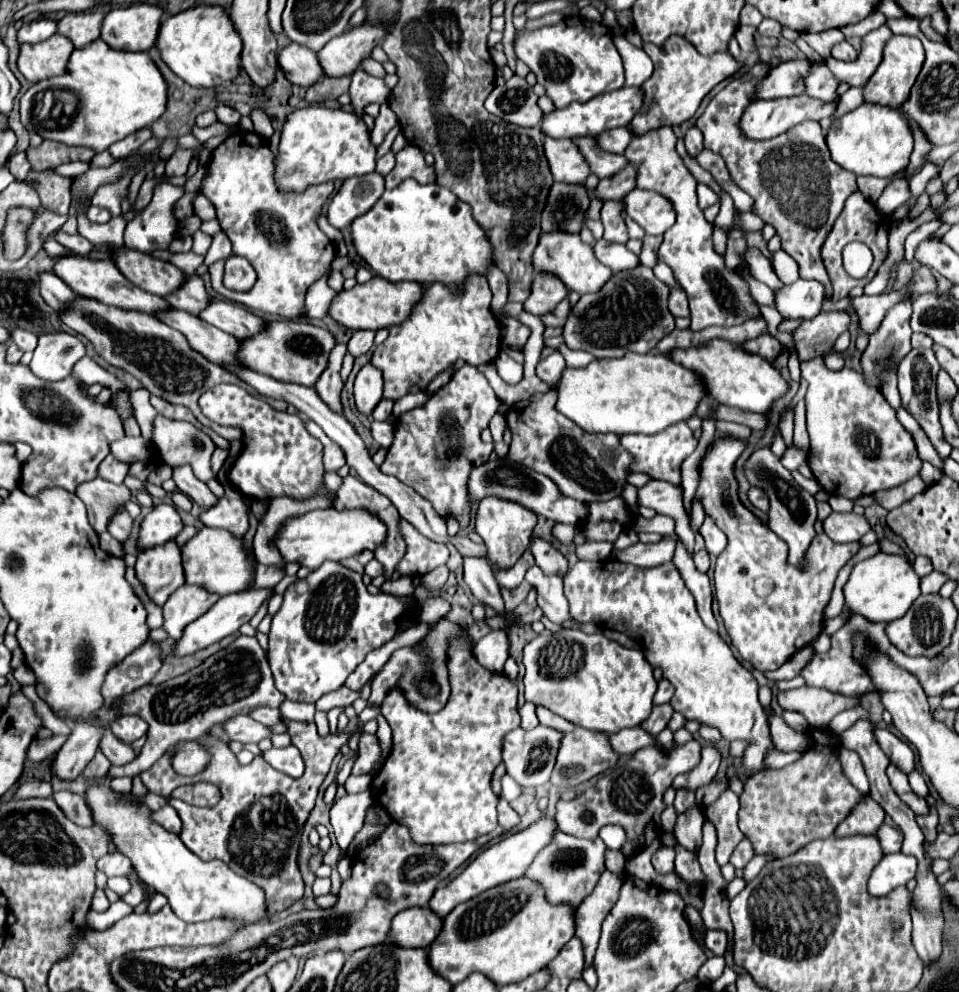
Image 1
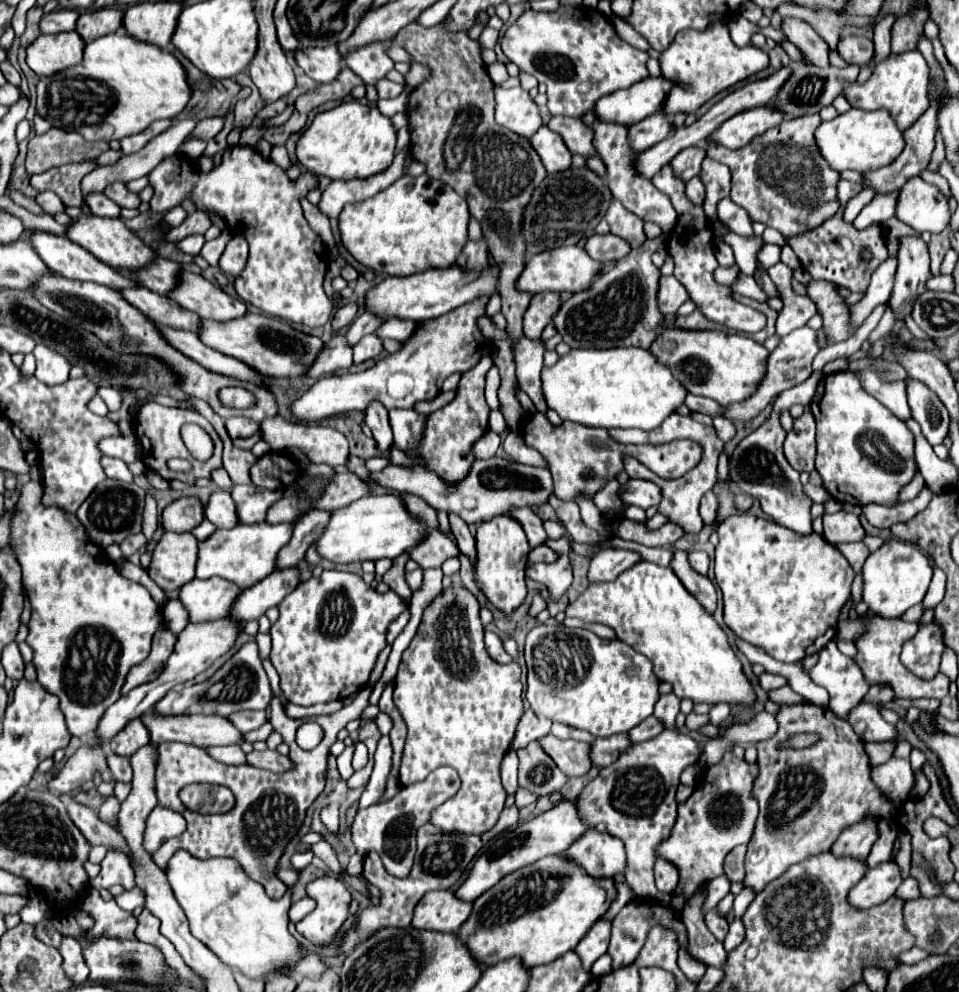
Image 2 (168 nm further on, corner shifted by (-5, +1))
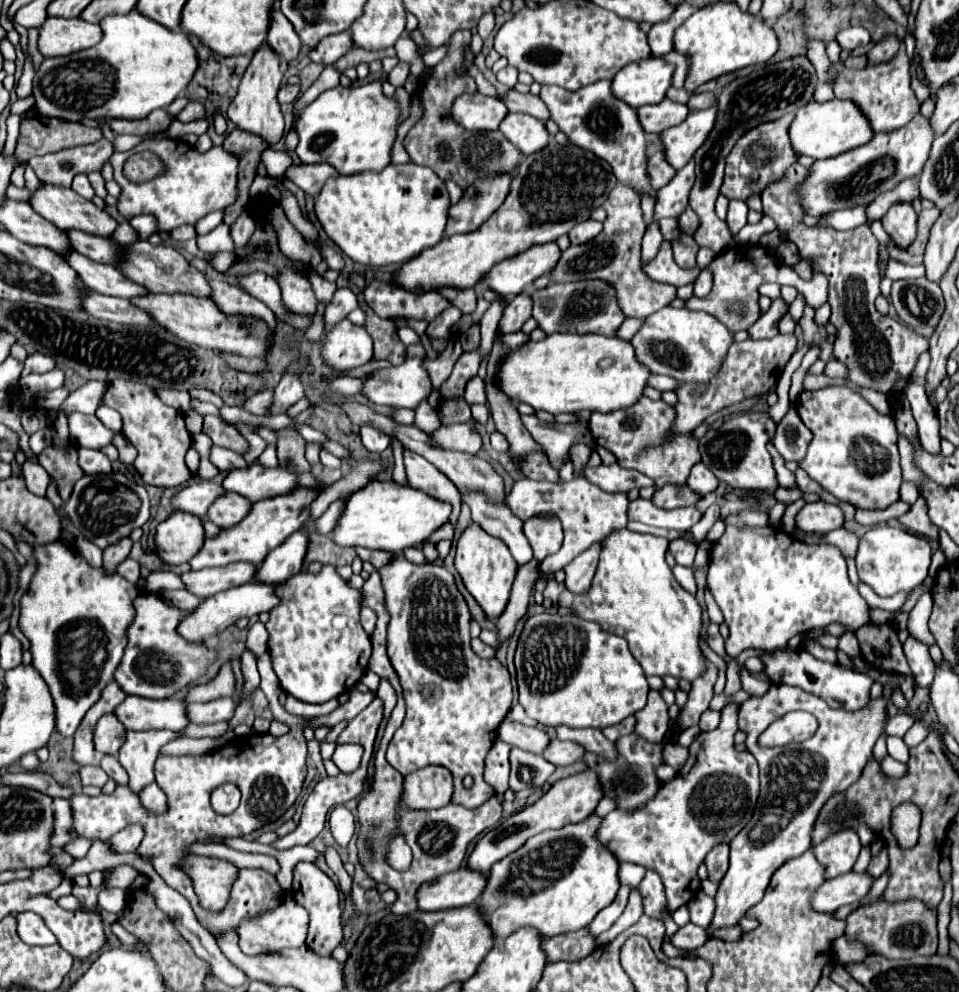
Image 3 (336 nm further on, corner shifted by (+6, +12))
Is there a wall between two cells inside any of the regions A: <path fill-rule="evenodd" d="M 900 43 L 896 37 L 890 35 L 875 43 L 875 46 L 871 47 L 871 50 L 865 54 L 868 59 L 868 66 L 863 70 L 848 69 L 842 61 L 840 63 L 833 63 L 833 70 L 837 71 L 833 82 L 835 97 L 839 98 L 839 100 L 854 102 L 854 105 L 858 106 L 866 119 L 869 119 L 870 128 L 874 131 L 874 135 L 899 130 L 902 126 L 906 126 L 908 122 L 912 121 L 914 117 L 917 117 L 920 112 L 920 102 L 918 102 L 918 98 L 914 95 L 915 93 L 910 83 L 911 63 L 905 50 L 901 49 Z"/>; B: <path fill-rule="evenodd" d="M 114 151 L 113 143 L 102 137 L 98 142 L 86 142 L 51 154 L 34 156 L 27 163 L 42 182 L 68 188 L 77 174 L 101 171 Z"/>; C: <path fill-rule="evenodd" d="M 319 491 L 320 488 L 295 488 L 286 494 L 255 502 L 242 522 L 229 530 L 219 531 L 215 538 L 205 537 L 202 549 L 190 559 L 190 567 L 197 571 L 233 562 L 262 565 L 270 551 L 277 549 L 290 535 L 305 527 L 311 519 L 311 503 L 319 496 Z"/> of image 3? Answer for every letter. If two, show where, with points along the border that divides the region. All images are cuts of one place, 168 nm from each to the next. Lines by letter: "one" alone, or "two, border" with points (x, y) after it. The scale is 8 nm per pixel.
A: two, border (900, 48), (890, 61), (882, 61), (868, 66)
B: one
C: one

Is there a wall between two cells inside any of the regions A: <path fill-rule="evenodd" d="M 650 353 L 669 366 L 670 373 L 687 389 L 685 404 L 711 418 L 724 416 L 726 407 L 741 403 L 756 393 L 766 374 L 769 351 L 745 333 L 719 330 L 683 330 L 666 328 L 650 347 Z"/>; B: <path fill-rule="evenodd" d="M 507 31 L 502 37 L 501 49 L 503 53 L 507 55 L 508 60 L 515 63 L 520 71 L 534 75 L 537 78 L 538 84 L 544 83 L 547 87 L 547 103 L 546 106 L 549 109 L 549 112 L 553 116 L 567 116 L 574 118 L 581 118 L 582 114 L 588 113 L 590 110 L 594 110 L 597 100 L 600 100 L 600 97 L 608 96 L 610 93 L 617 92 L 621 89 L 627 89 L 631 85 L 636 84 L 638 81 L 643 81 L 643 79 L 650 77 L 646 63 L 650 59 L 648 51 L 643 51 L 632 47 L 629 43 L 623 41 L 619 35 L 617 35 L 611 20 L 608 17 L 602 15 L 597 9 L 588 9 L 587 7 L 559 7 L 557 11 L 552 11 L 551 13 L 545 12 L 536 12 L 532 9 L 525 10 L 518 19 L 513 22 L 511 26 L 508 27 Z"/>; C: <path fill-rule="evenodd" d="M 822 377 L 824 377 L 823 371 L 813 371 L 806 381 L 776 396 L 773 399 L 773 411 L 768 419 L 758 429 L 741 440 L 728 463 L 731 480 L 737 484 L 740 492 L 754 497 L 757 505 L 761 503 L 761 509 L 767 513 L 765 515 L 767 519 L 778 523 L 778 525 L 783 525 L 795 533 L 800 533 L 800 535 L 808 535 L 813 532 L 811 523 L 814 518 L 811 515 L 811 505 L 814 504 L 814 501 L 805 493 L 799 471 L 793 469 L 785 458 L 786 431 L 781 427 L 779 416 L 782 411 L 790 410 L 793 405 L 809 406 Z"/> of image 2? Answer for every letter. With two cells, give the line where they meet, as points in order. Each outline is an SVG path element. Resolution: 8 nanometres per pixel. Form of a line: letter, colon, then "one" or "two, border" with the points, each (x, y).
A: two, border (688, 393), (713, 398), (725, 408)
B: one
C: one

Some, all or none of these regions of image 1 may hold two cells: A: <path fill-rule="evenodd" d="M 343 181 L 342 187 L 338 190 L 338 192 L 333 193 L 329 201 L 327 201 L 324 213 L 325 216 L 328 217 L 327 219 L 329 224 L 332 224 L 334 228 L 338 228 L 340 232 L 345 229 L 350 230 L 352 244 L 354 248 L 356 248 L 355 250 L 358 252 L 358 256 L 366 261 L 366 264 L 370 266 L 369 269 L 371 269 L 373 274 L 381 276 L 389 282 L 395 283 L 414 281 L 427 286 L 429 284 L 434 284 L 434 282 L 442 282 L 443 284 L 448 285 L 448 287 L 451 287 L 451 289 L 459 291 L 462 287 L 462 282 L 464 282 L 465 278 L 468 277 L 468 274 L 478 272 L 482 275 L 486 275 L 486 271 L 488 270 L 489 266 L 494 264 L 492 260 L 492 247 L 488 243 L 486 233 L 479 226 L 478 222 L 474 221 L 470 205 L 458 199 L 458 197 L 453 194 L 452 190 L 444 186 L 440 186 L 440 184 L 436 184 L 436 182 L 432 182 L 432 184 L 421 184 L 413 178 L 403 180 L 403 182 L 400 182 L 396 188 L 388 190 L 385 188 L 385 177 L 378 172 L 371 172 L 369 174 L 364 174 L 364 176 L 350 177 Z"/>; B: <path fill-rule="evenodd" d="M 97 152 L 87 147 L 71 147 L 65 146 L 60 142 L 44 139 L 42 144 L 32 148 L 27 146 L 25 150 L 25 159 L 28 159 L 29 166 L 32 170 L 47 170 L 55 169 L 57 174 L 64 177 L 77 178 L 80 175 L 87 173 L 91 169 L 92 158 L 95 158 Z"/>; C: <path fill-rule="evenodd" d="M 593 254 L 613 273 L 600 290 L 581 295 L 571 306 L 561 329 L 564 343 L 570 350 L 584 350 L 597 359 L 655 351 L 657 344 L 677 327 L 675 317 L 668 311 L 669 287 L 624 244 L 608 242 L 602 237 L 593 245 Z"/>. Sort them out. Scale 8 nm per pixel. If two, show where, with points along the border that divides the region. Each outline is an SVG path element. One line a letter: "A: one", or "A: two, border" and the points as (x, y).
A: two, border (386, 189), (364, 213), (358, 215), (349, 224), (349, 228)
B: two, border (90, 161), (75, 160), (57, 165), (54, 168)
C: two, border (640, 264), (630, 269), (622, 269), (613, 273)

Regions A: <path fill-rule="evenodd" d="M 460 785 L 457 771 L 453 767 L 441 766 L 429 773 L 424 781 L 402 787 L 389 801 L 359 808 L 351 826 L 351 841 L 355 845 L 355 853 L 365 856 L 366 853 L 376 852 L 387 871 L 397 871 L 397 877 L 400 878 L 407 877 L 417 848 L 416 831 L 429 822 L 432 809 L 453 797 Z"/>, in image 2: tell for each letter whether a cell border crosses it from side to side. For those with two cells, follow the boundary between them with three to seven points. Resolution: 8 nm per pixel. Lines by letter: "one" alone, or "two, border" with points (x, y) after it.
A: one

